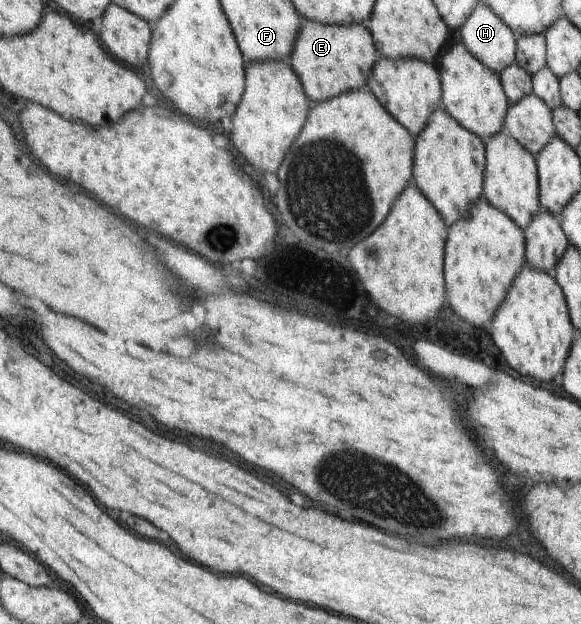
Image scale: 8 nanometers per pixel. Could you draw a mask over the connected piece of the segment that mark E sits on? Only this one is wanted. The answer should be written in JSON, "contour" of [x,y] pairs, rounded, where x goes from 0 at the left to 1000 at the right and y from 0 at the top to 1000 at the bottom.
{"contour":[[[520,26],[520,48],[497,99],[520,128],[535,163],[546,167],[546,163],[554,165],[575,159],[601,146],[633,141],[633,130],[637,122],[644,119],[644,106],[654,91],[647,64],[632,40],[614,37],[609,40],[568,40],[547,37]]]}

